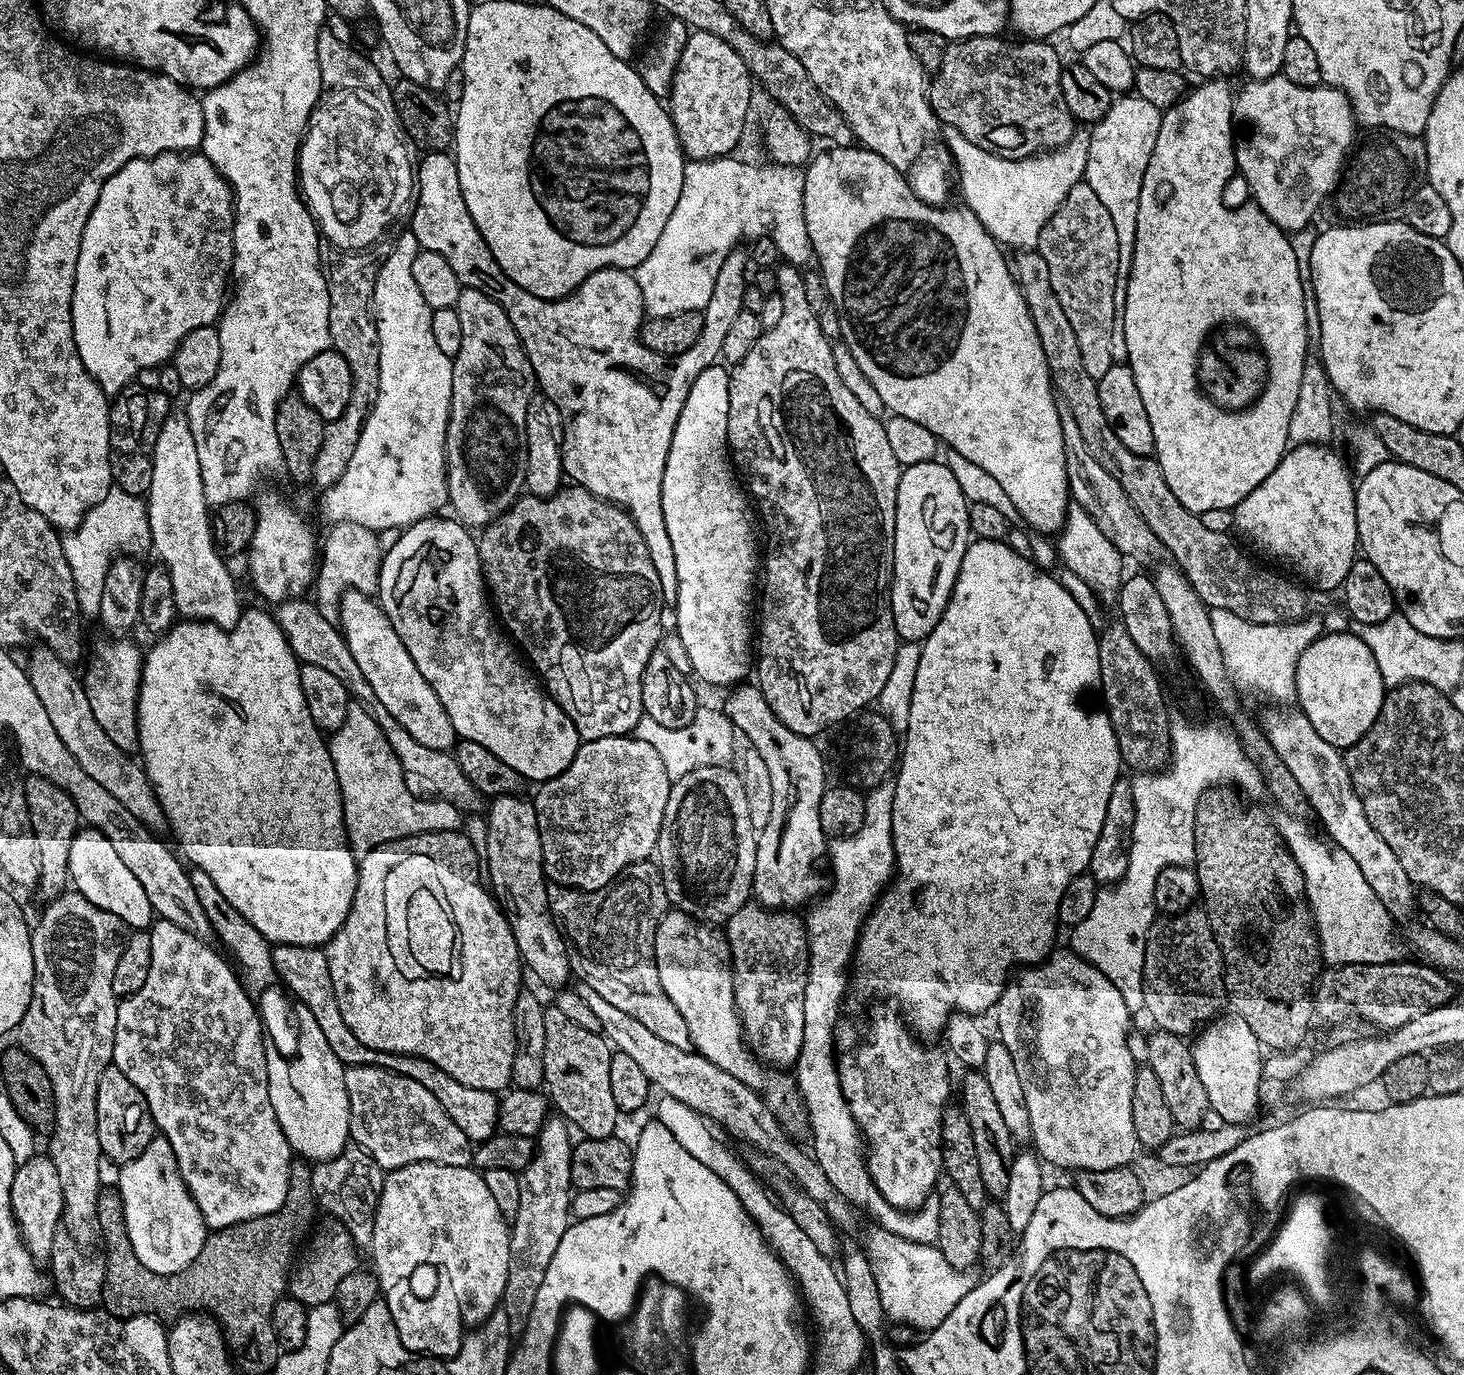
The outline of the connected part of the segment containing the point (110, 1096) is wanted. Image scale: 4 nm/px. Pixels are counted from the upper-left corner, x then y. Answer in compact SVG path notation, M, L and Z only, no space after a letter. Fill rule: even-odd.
M114 1066L102 1070L102 1078L98 1078L96 1109L100 1151L107 1159L109 1156L116 1166L129 1164L131 1160L138 1158L138 1154L142 1154L142 1150L150 1146L152 1137L157 1135L158 1129L152 1123L146 1098L138 1090L138 1086L134 1086L134 1082L130 1082L130 1078L126 1078L126 1074L122 1074L122 1070Z

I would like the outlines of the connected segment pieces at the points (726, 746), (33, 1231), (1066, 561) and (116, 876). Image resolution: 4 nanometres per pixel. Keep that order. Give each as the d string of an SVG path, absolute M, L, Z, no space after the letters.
M704 706L697 707L694 722L690 722L690 726L681 728L658 726L654 718L643 715L640 717L634 735L638 739L650 742L651 746L658 750L667 773L674 782L690 774L690 770L698 770L702 766L729 765L734 754L734 738L736 739L736 731L729 717L719 707L704 708Z
M37 1154L26 1162L16 1165L14 1182L10 1186L10 1206L16 1219L16 1225L20 1228L20 1237L35 1256L37 1261L44 1262L51 1257L54 1238L61 1231L64 1218L64 1199L62 1198L62 1181L58 1178L58 1170L54 1170L54 1162L46 1154Z
M1079 506L1069 507L1064 526L1058 533L1059 563L1065 569L1073 571L1086 582L1087 586L1093 590L1101 605L1115 605L1120 594L1120 585L1126 579L1124 572L1125 557L1120 555L1120 551L1102 534L1098 528L1098 522L1090 518L1090 514Z
M85 827L77 831L70 846L70 866L68 867L70 884L94 906L102 906L102 910L110 910L110 914L118 914L129 929L144 930L153 923L154 913L150 906L150 898L146 898L146 890L142 890L138 878L130 874L130 870L118 858L114 846L97 828Z

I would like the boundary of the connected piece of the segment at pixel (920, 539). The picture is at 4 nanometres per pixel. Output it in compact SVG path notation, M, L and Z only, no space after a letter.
M939 459L907 465L900 473L896 521L894 522L894 562L892 563L892 613L896 635L904 642L922 642L938 626L948 605L958 570L962 566L962 554L970 543L968 526L969 501L964 496L948 466Z

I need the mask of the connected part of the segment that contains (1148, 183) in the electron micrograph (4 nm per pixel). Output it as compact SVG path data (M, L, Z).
M1208 78L1196 89L1189 91L1181 98L1172 108L1163 109L1160 118L1160 133L1158 134L1158 142L1154 142L1154 154L1150 154L1150 162L1146 166L1146 178L1142 178L1142 194L1138 198L1138 226L1136 227L1136 241L1130 253L1132 259L1132 269L1127 269L1126 280L1128 276L1128 285L1122 288L1122 352L1126 355L1126 363L1130 366L1130 370L1134 370L1134 382L1138 382L1138 394L1142 394L1142 406L1146 406L1146 415L1150 418L1150 426L1154 429L1154 446L1156 447L1154 459L1160 463L1162 470L1162 478L1166 478L1166 486L1170 486L1170 490L1174 490L1174 498L1178 498L1178 502L1182 502L1182 506L1186 506L1186 510L1197 514L1206 510L1226 510L1227 508L1235 509L1238 502L1242 502L1242 498L1246 498L1246 494L1250 494L1250 490L1254 490L1254 486L1258 486L1270 474L1270 470L1274 470L1274 466L1278 466L1278 462L1283 458L1284 453L1290 447L1288 431L1290 430L1290 414L1294 414L1294 402L1298 399L1298 386L1302 382L1302 366L1306 362L1306 358L1310 355L1308 348L1308 320L1310 324L1310 308L1304 305L1304 292L1306 296L1306 280L1302 275L1302 260L1296 257L1296 248L1291 244L1289 237L1274 222L1270 222L1270 218L1266 218L1266 214L1255 202L1247 202L1248 204L1240 204L1237 208L1227 208L1224 205L1224 187L1232 180L1232 175L1237 175L1236 167L1236 146L1234 143L1234 88L1228 85L1229 81L1224 78Z

